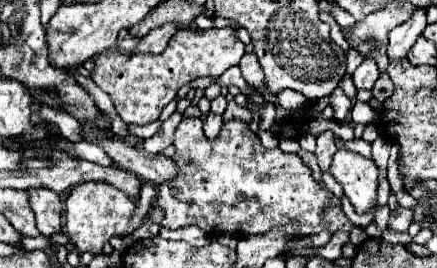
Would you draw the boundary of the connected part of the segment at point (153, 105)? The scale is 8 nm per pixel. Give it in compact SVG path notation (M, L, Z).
M189 28L185 32L177 32L171 40L169 46L165 48L163 54L153 56L153 54L125 54L121 50L105 50L101 54L95 56L95 68L91 72L91 80L111 96L117 114L127 122L127 124L149 124L155 122L161 114L161 110L177 96L177 90L183 84L189 84L195 78L201 76L211 76L211 78L219 78L227 68L237 66L241 56L245 52L245 44L237 38L235 28L211 28L211 30L197 30L197 28Z

